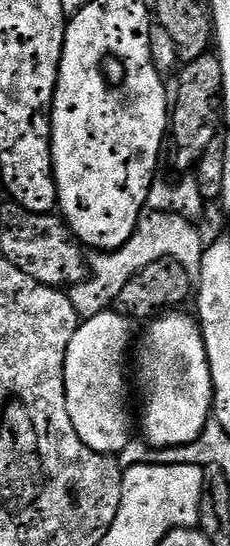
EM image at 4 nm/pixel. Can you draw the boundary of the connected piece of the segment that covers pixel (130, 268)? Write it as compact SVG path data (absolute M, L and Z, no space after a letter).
M157 209L143 210L130 240L118 251L99 254L98 260L95 263L93 260L89 268L88 277L69 288L68 294L79 318L91 319L101 311L111 310L117 304L120 289L124 289L124 285L128 285L128 281L132 281L132 277L136 277L140 269L152 265L152 261L175 259L180 261L180 265L184 265L190 276L197 276L202 264L204 242L202 243L201 233L194 227L197 226L183 215Z

